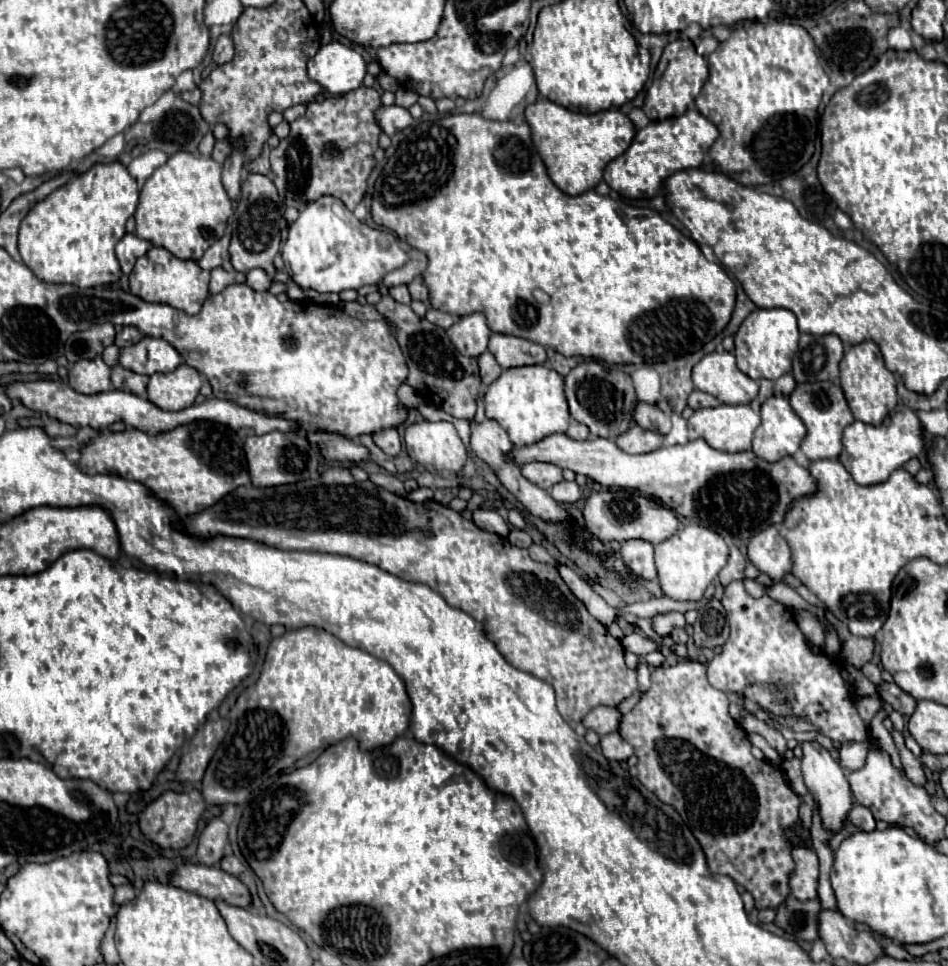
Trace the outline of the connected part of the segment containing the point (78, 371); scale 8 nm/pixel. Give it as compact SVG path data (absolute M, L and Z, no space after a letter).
M101 357L77 361L69 369L69 385L85 395L111 391L113 387L109 377L111 377L111 367L107 367Z

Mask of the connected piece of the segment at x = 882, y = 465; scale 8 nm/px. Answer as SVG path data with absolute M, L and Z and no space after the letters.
M899 403L879 427L861 421L851 423L843 431L843 451L839 455L839 461L859 485L875 485L887 481L887 477L895 469L903 467L909 459L919 457L923 451L925 451L925 439L919 417L913 409Z

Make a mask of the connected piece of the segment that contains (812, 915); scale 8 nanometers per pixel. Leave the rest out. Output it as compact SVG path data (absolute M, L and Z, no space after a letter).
M789 895L787 901L777 907L775 925L795 935L797 939L813 941L819 937L819 913L821 913L819 899L799 901Z

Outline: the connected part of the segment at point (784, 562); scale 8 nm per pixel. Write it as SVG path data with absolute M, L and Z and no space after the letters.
M771 525L765 531L757 533L751 543L749 543L749 561L765 575L771 577L773 583L781 583L785 581L785 575L789 575L793 571L793 557L791 557L791 549L787 545L787 541L777 533L777 529Z

